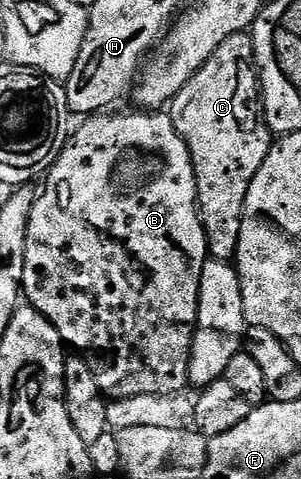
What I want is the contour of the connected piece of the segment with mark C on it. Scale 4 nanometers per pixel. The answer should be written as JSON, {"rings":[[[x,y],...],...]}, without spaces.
{"rings":[[[252,34],[229,35],[169,102],[169,115],[193,159],[207,252],[211,257],[231,261],[241,239],[243,208],[249,187],[273,144],[273,134],[261,112],[261,86]]]}

